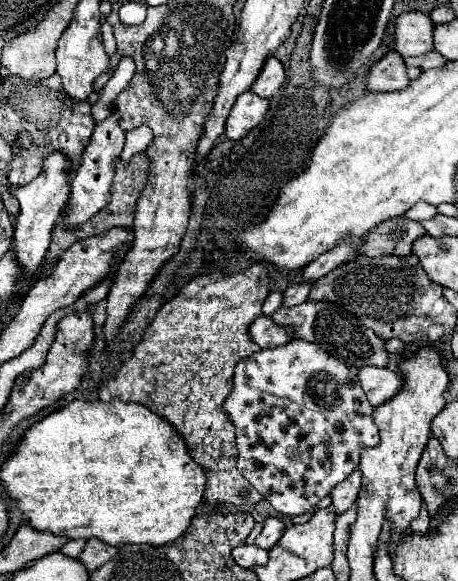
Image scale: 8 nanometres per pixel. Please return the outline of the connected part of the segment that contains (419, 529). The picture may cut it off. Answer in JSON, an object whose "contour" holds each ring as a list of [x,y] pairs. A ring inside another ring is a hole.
{"contour":[[[423,506],[423,510],[421,510],[421,514],[411,522],[411,526],[409,526],[409,530],[411,532],[415,532],[415,534],[425,534],[427,530],[429,530],[429,522],[431,522],[431,518],[429,518],[429,512],[425,510],[425,506]]]}

